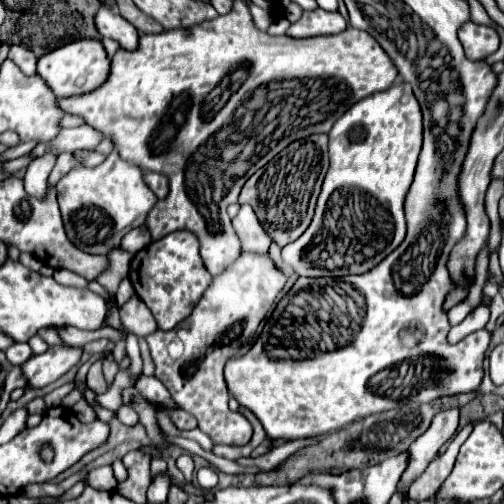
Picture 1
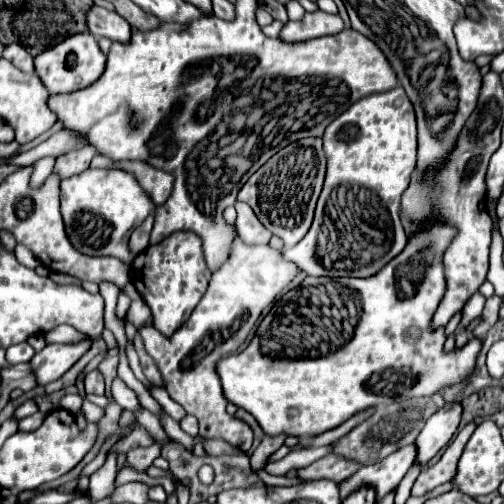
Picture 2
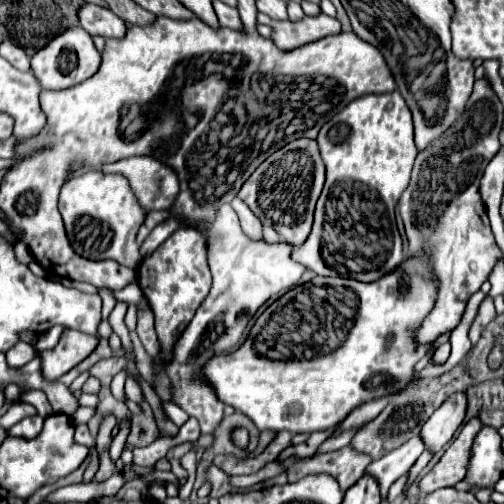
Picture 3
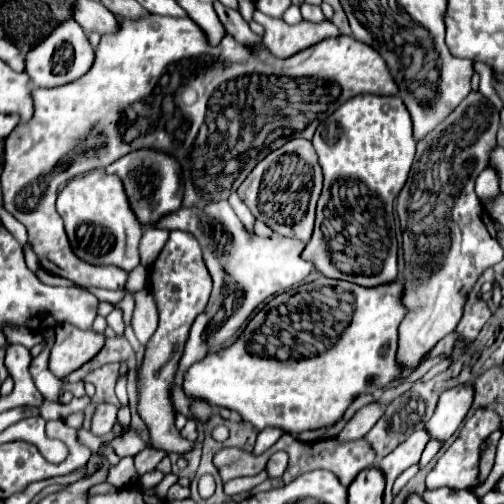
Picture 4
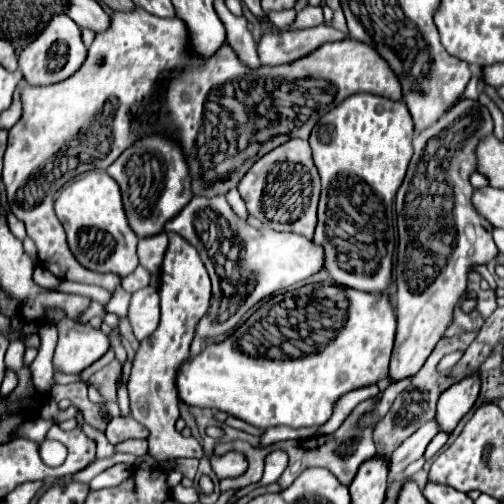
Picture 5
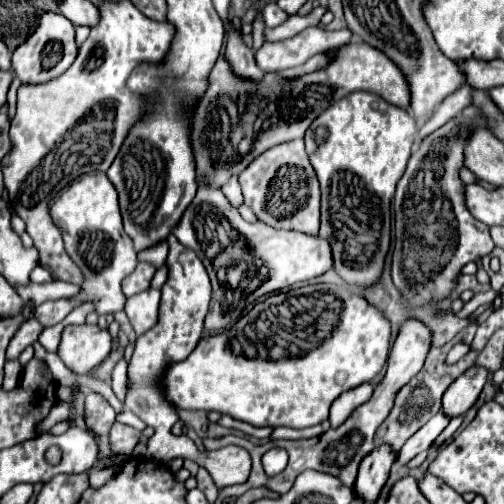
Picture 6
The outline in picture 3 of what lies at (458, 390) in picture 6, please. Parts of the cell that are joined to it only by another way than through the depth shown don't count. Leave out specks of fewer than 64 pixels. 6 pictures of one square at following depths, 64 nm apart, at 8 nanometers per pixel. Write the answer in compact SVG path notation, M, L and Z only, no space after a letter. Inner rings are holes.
M464 394L450 396L422 426L420 438L424 440L424 448L432 454L444 448L452 440L458 426L462 424L464 414L466 414L466 396Z

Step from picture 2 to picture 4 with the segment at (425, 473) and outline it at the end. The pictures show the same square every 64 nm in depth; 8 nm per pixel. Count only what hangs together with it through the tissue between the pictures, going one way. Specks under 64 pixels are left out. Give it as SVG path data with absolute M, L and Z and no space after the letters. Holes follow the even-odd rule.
M478 410L470 420L466 420L460 434L458 434L458 438L438 458L436 466L426 476L426 488L434 490L434 488L448 486L448 488L454 488L454 490L462 490L462 488L476 486L478 484L478 450L480 450L480 444L494 430L498 430L498 426L500 426L500 418L494 412L488 412L488 410Z

